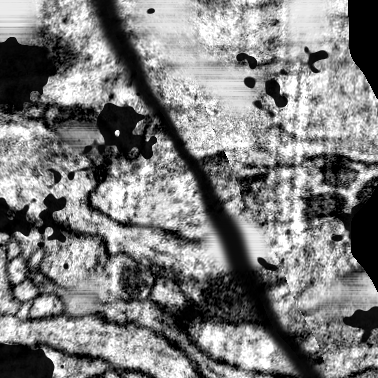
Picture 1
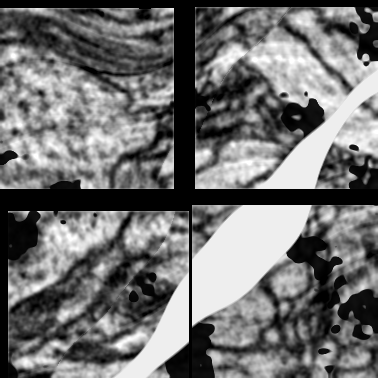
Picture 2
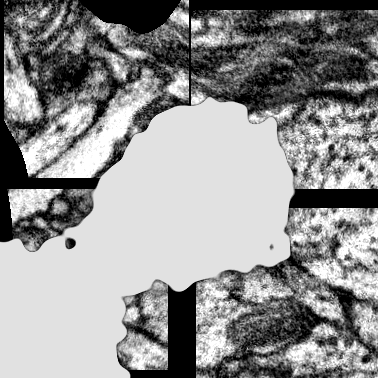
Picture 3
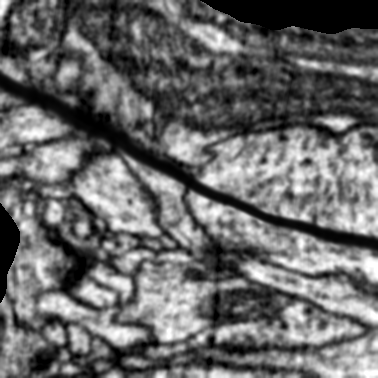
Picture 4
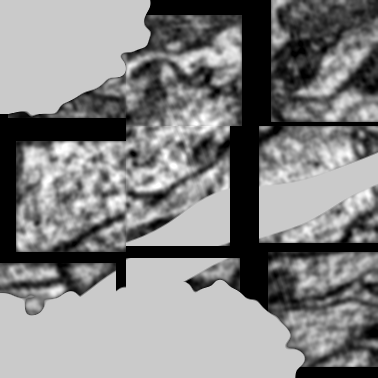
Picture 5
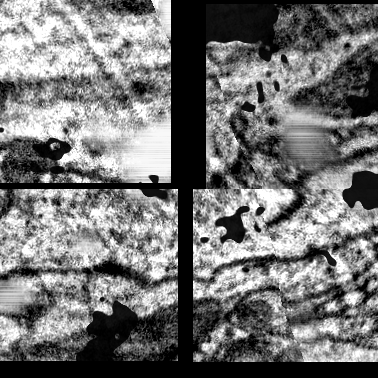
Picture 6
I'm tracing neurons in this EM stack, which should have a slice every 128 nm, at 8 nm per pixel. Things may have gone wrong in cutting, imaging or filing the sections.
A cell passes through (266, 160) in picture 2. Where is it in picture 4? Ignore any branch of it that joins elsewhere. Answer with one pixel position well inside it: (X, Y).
(114, 195)

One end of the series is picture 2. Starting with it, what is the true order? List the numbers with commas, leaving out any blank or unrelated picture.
2, 3, 4, 5, 6, 1

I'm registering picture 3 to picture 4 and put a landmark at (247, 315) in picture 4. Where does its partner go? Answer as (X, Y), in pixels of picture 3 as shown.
(258, 340)

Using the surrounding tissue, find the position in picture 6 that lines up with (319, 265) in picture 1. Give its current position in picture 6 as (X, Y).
(41, 266)

